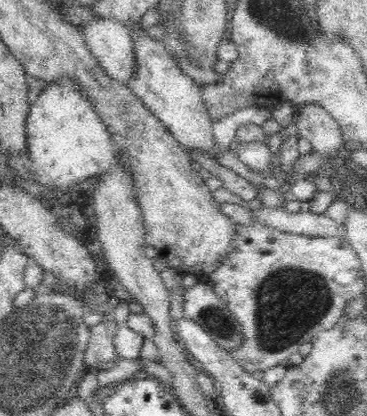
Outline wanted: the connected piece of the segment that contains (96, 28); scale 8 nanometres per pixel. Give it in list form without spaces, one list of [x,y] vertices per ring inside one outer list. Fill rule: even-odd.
[[[94,18],[82,27],[84,41],[97,64],[114,81],[127,85],[136,69],[130,27],[112,18]]]

